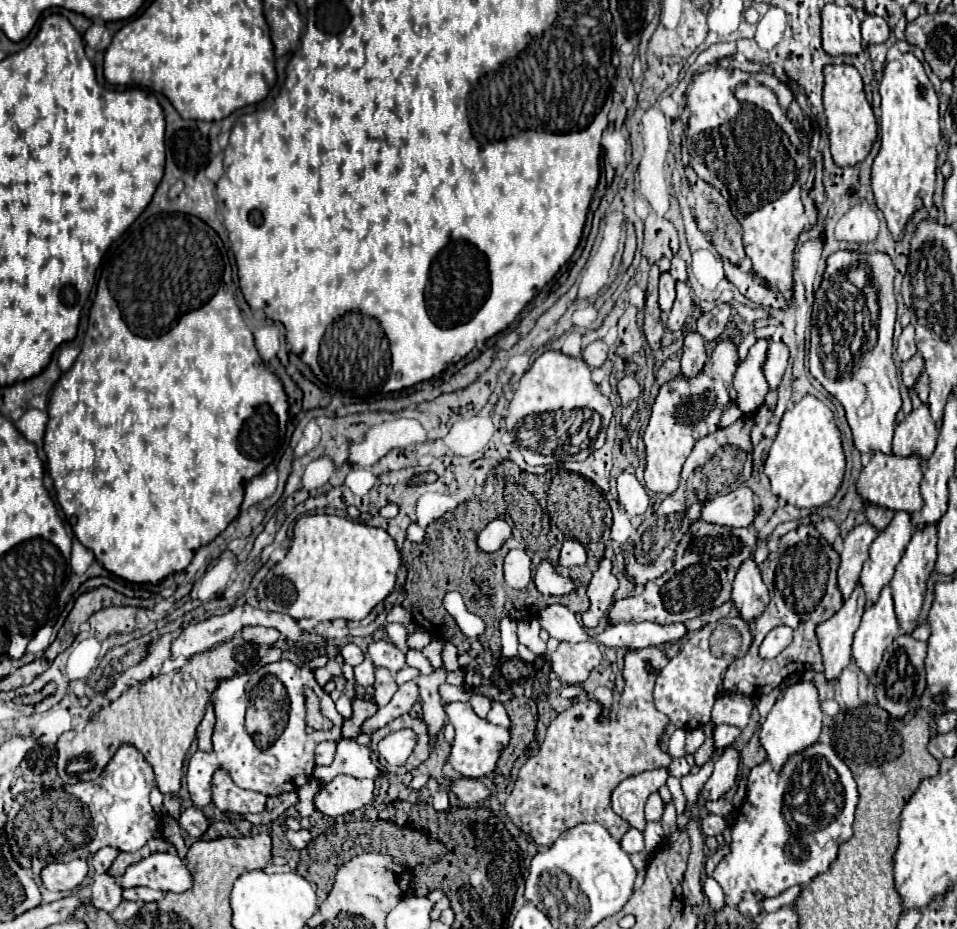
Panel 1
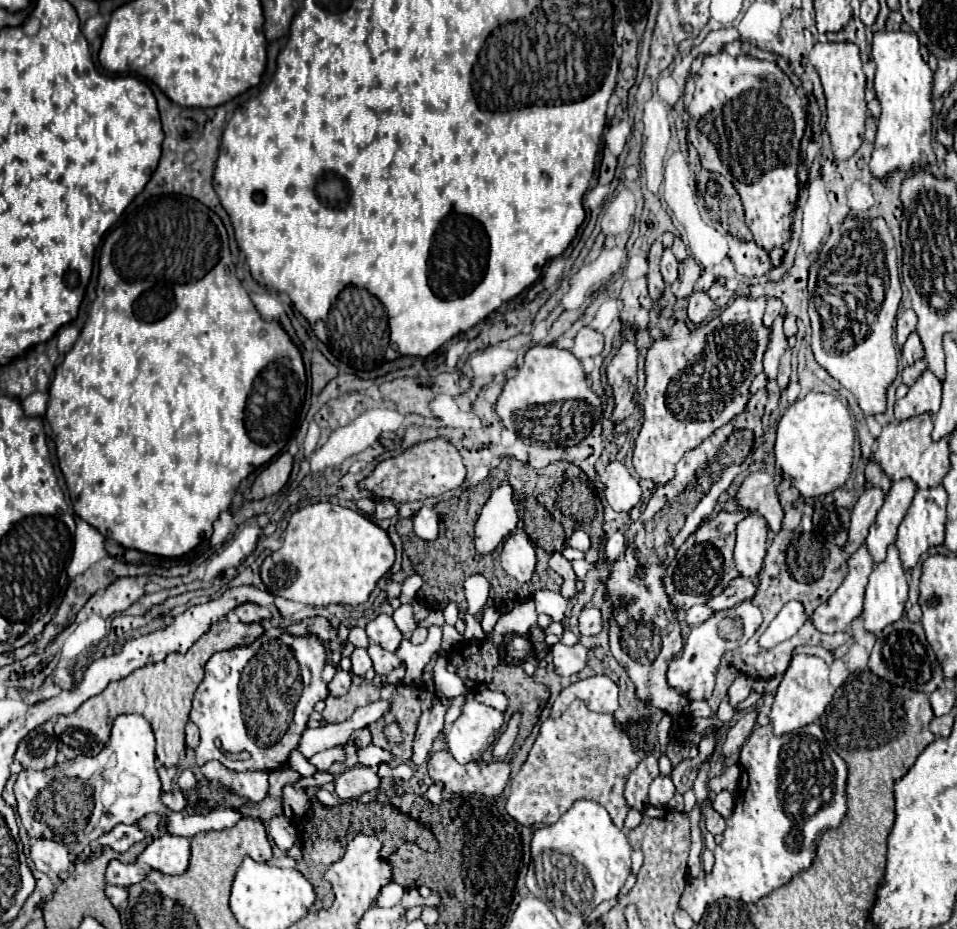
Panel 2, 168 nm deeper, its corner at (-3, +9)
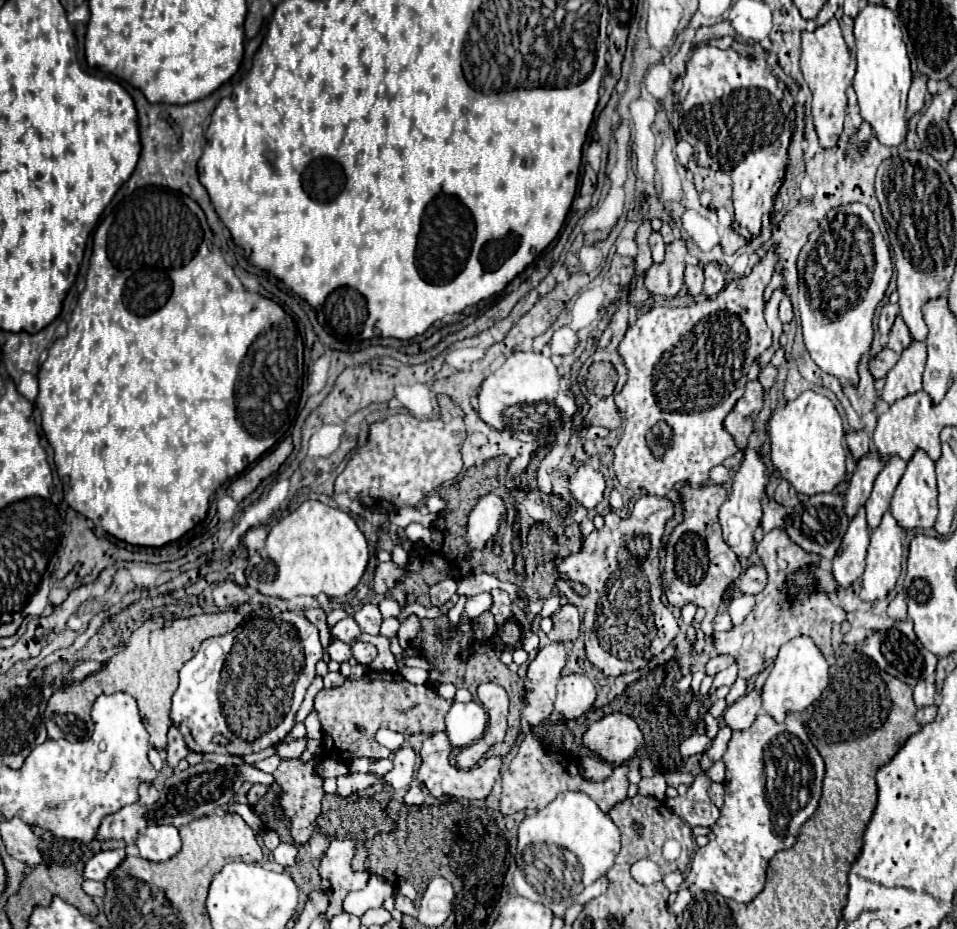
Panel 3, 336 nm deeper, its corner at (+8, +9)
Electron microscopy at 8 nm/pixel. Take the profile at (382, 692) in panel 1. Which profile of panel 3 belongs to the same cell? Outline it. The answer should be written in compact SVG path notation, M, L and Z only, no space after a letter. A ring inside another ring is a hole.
M354 642L352 654L364 668L370 668L372 660L376 658L376 648L372 644L366 644L366 642Z

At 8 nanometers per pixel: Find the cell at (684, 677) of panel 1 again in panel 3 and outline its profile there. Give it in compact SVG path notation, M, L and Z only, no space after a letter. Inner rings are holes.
M742 594L738 598L734 598L728 606L728 614L732 618L732 624L734 626L740 626L744 622L744 618L750 614L754 606L754 596L748 596L748 594Z

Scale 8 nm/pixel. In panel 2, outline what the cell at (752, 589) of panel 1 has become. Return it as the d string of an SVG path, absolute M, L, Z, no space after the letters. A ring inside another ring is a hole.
M749 512L749 516L737 524L735 564L743 578L753 578L763 570L767 532L769 526L757 512Z

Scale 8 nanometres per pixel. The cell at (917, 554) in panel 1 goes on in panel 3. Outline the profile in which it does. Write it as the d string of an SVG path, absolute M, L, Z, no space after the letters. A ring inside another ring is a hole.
M916 452L914 458L908 462L908 468L892 496L890 512L896 518L898 526L902 530L914 530L914 528L932 528L938 516L938 504L936 504L936 476L934 476L934 462L924 454Z

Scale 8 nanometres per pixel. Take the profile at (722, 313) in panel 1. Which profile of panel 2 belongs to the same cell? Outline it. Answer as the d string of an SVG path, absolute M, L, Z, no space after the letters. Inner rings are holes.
M715 282L715 284L709 288L709 296L711 296L711 300L715 302L715 306L717 306L717 308L725 308L725 306L727 306L727 302L729 302L729 298L733 296L733 292L731 292L731 290L727 290L723 284Z

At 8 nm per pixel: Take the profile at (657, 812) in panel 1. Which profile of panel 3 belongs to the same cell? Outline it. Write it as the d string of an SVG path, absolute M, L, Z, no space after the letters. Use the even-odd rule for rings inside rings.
M656 772L650 778L642 778L638 784L638 794L646 796L646 798L666 800L664 790L666 790L666 780L664 780L664 774L660 774L660 772Z

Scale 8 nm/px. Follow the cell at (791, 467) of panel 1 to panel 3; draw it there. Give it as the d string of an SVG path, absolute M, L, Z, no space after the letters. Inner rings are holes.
M812 390L802 392L796 400L786 402L784 408L776 410L770 418L770 442L772 442L772 464L800 494L832 492L840 480L846 478L846 450L842 418L834 404Z

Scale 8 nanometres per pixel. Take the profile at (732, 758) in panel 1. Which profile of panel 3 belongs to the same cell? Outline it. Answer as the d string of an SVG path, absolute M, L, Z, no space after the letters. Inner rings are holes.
M750 690L746 696L738 698L734 704L730 704L726 708L726 712L722 716L722 722L734 732L746 730L756 720L758 710L760 710L760 692Z

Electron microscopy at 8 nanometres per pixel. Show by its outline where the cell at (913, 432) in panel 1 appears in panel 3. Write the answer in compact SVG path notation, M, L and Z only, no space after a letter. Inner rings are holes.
M912 342L902 354L898 364L888 372L886 386L882 390L882 400L892 404L908 394L922 390L922 374L926 366L926 344Z

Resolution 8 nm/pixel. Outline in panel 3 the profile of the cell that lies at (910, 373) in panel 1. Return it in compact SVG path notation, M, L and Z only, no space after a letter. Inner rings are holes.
M898 316L892 330L890 330L890 342L888 348L894 350L896 354L902 354L902 350L906 350L912 344L912 336L908 332L908 326L904 324L904 320Z

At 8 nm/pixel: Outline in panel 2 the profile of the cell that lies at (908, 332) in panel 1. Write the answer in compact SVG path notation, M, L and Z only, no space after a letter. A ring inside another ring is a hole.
M909 308L909 310L903 310L897 318L897 326L895 326L895 334L897 334L897 344L903 346L903 342L907 340L907 336L915 330L917 326L917 316L915 312Z

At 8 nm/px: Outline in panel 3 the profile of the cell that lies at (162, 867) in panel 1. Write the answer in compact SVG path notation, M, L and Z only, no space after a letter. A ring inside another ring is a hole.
M148 826L138 834L136 846L140 850L140 858L166 862L180 852L180 836L174 826Z

